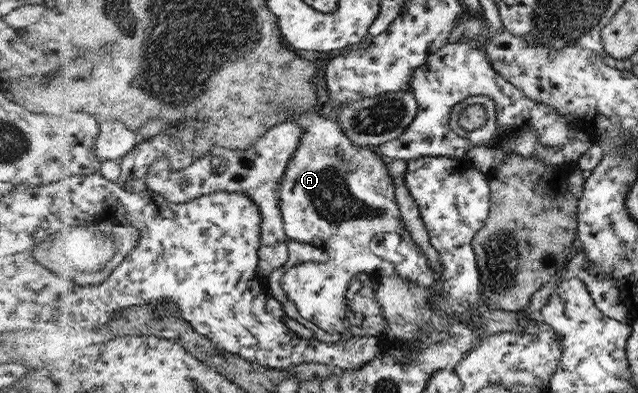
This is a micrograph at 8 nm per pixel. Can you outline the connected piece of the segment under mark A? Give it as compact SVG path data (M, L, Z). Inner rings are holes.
M309 111L302 113L300 116L295 114L294 116L289 117L292 121L296 121L299 125L302 125L305 128L306 134L303 134L301 143L293 156L292 162L289 164L287 173L285 173L285 179L281 182L280 185L280 198L281 198L281 207L283 212L283 219L285 222L285 229L288 233L288 236L293 241L300 241L301 243L311 244L311 246L318 249L324 255L323 259L313 259L308 263L299 264L287 271L285 278L283 278L283 287L286 293L290 298L296 303L300 314L303 318L306 318L310 322L313 322L317 327L321 328L327 333L346 333L349 329L348 320L345 319L345 308L346 308L346 295L347 290L349 290L349 282L357 274L362 272L368 273L373 277L379 276L399 276L407 282L415 282L417 286L421 286L426 289L430 289L433 284L435 284L435 272L432 270L431 265L429 264L429 259L424 255L424 252L421 252L419 245L412 239L411 232L404 226L403 217L400 215L399 204L396 202L395 196L395 181L392 179L391 173L387 173L387 165L383 167L383 161L377 153L365 149L365 147L358 146L353 144L349 135L346 135L345 131L342 130L342 127L339 127L337 123L321 117L321 112L317 113L316 111ZM379 233L399 233L401 237L401 242L399 245L395 245L393 249L383 249L383 251L395 251L393 253L393 259L389 257L389 253L379 253L379 259L373 253L373 247L369 243L373 241L375 235Z

